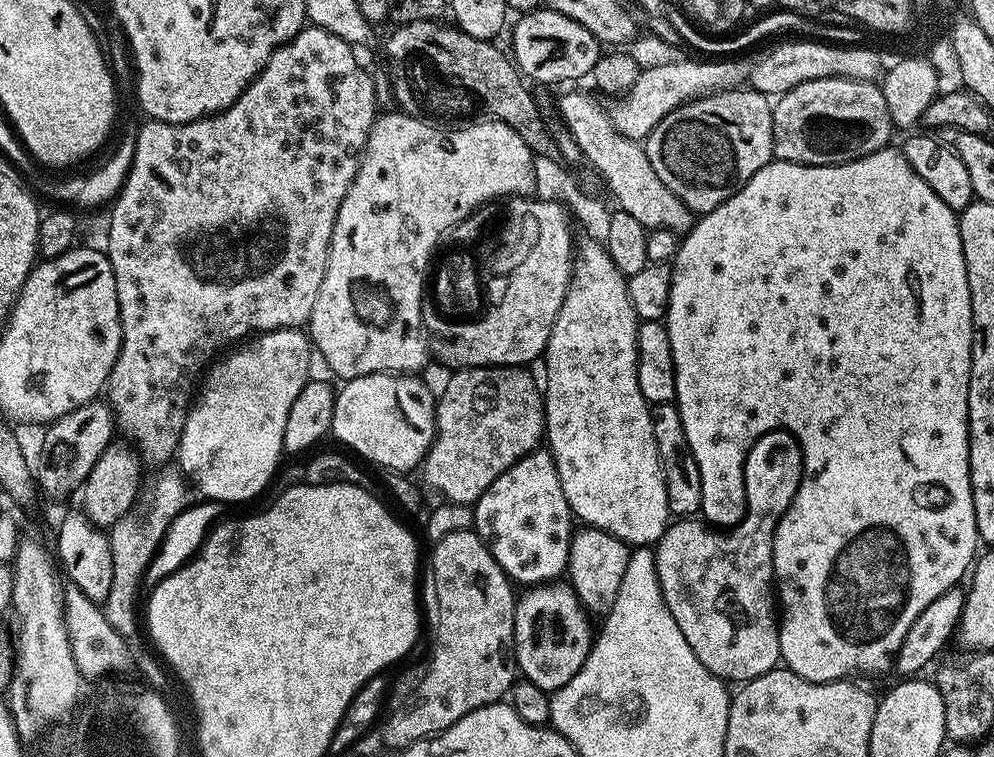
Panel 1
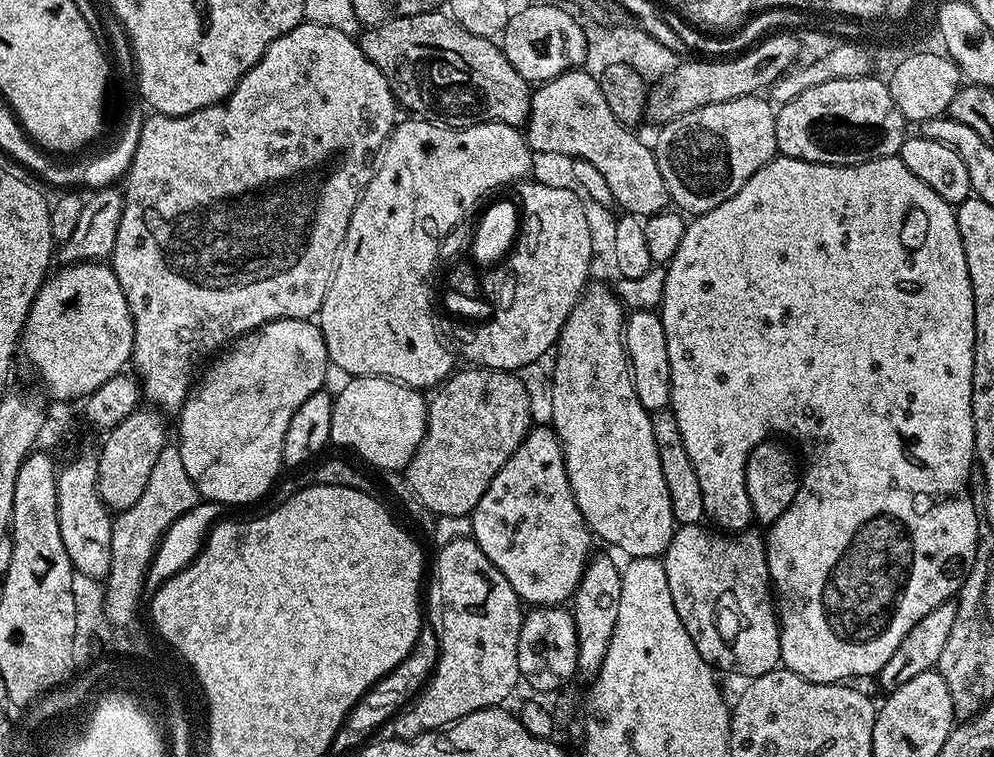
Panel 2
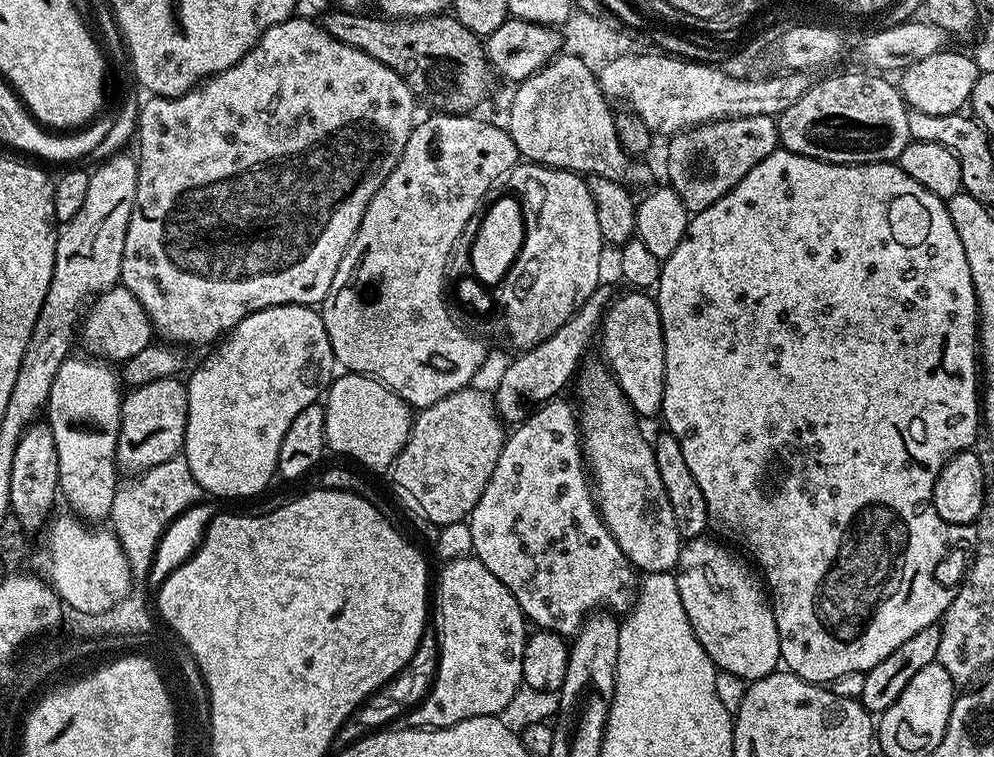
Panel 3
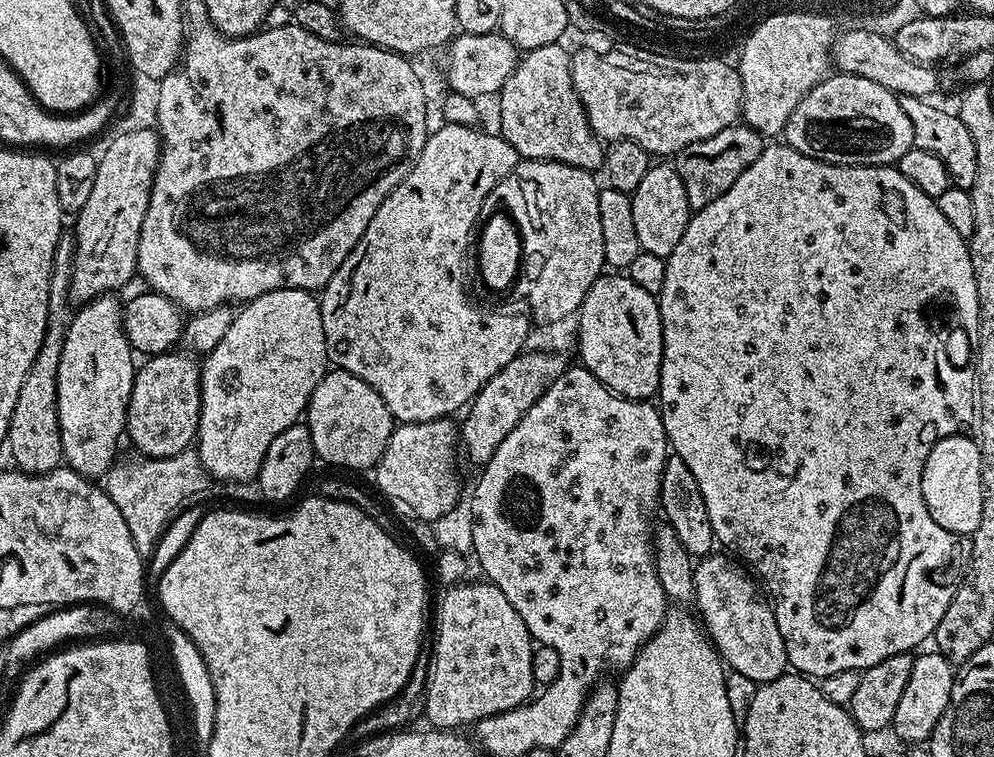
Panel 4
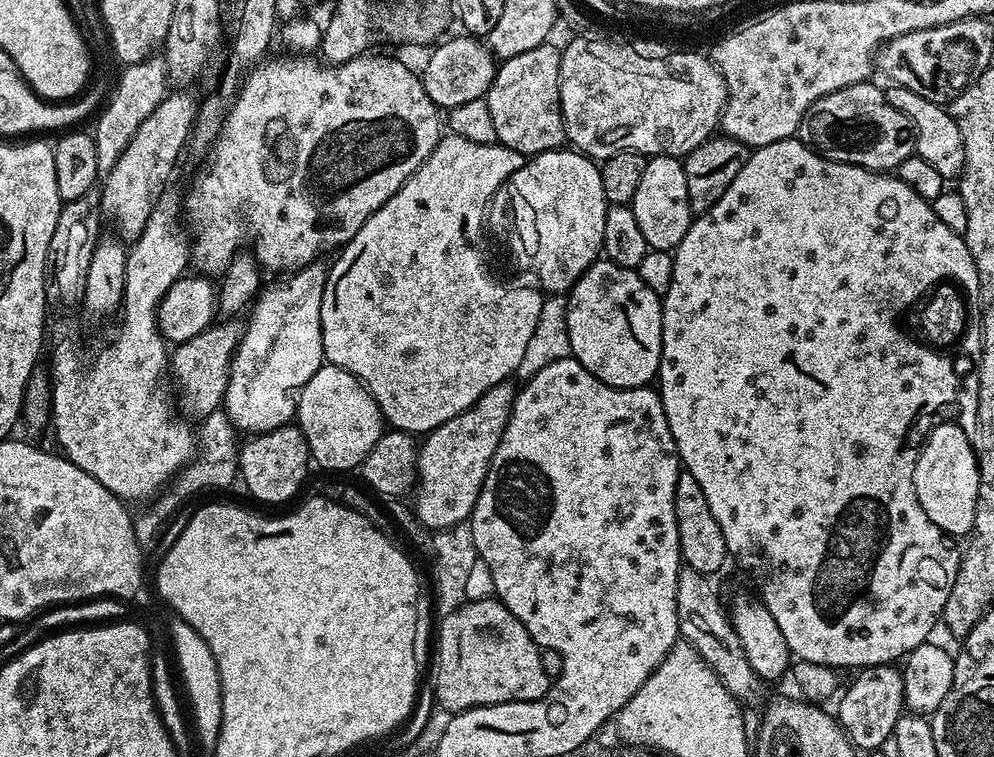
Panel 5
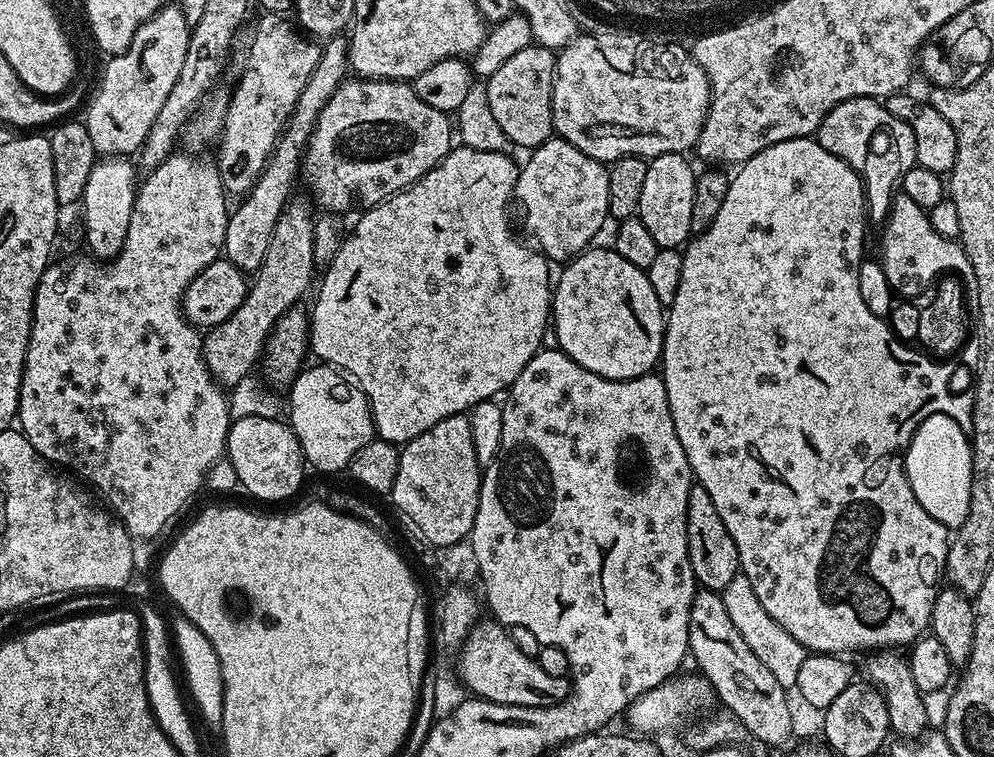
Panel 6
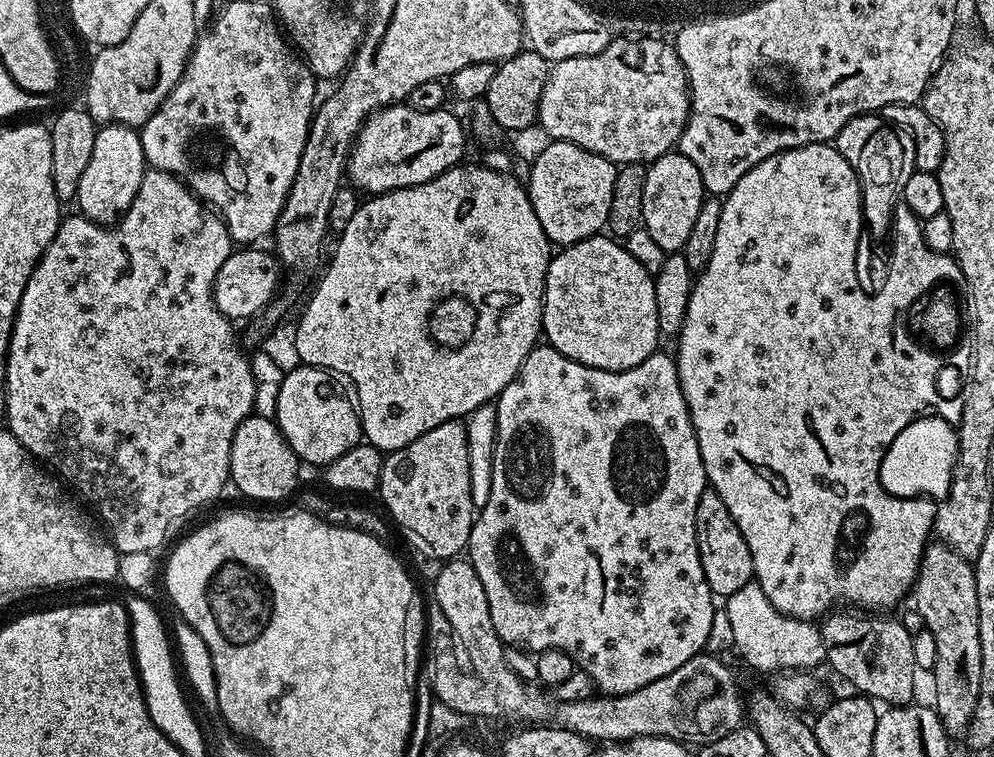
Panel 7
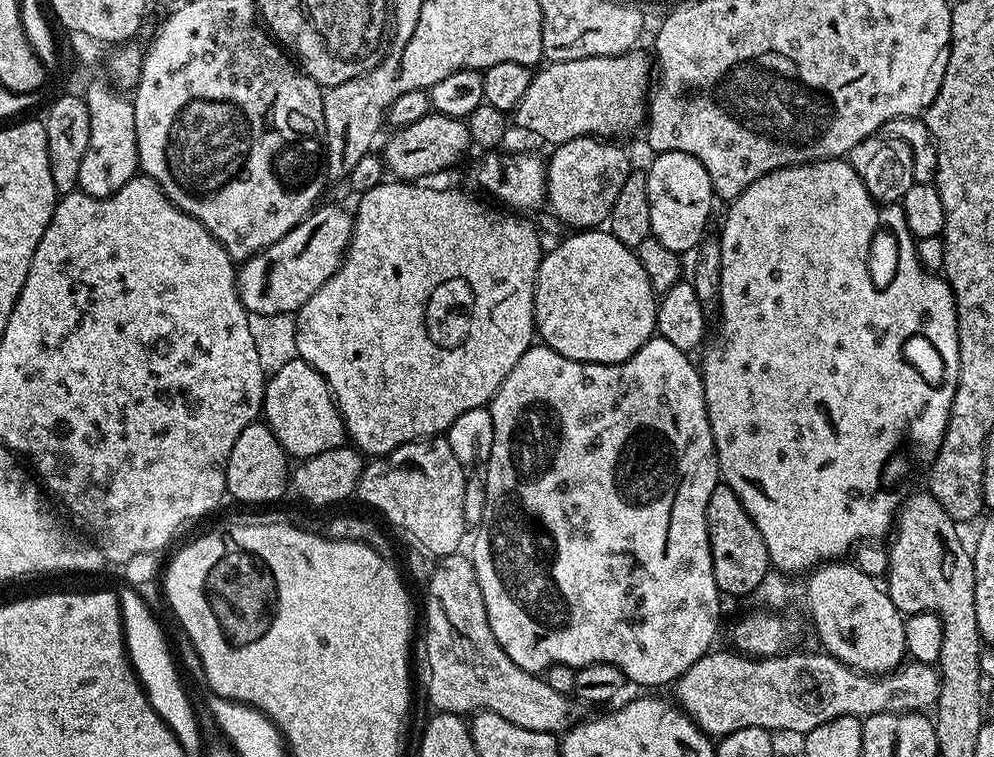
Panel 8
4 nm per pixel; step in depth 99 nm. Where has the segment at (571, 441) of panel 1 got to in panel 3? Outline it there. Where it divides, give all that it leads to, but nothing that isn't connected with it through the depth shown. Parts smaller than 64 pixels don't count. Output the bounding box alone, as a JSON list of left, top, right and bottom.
[574,360,682,574]

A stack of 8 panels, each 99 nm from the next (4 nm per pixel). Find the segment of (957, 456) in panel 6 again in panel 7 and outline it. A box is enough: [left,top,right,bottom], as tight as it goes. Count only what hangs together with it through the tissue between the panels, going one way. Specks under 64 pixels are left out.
[879,414,959,499]

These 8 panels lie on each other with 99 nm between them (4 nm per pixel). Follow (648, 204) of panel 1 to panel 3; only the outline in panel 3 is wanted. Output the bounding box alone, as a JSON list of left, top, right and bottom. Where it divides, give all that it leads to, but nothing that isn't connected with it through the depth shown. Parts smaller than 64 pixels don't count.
[506,56,647,186]

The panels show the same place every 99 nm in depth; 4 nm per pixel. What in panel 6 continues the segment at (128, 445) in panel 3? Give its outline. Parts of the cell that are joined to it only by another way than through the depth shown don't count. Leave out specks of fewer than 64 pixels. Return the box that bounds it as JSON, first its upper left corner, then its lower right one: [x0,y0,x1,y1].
[203,195,318,390]

